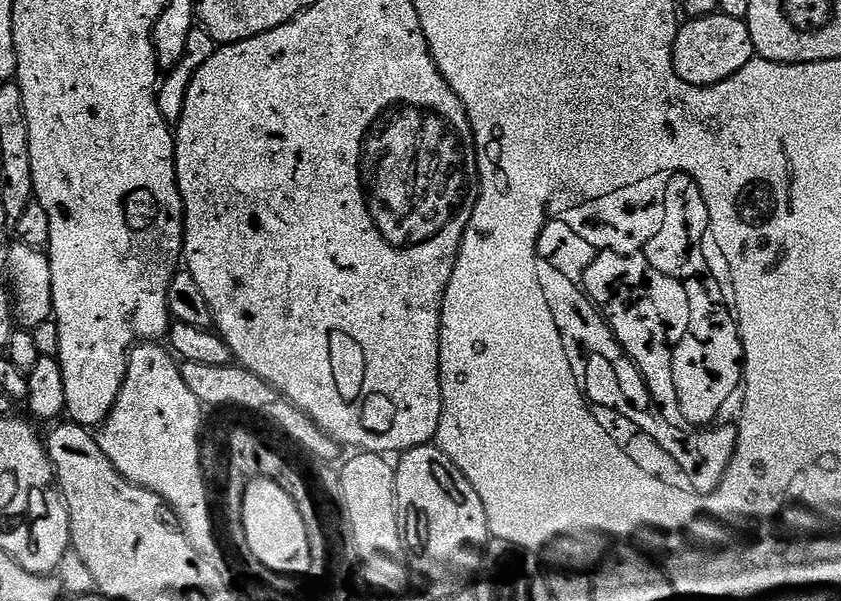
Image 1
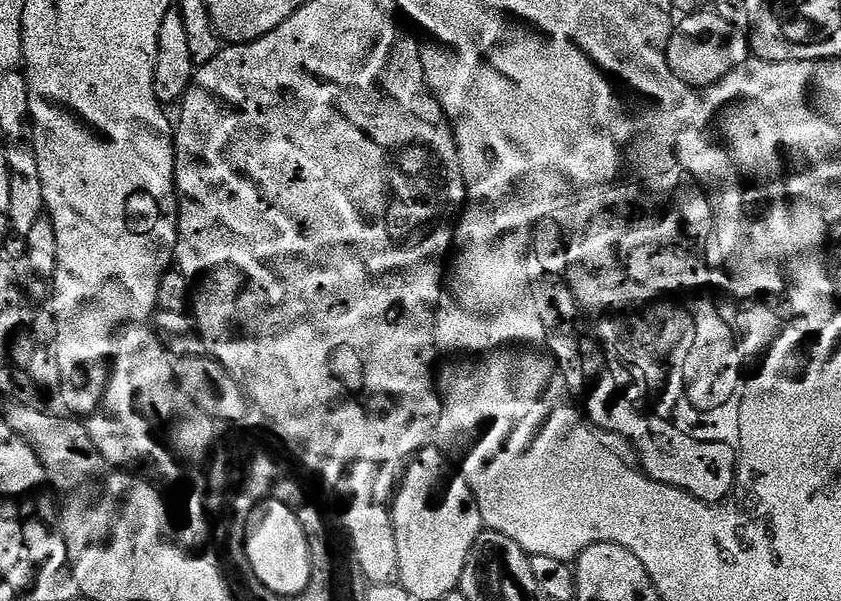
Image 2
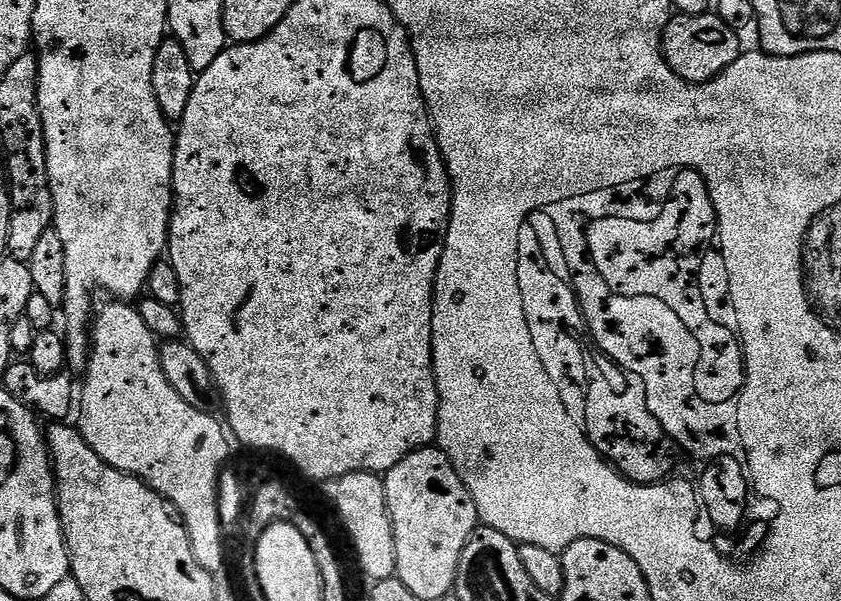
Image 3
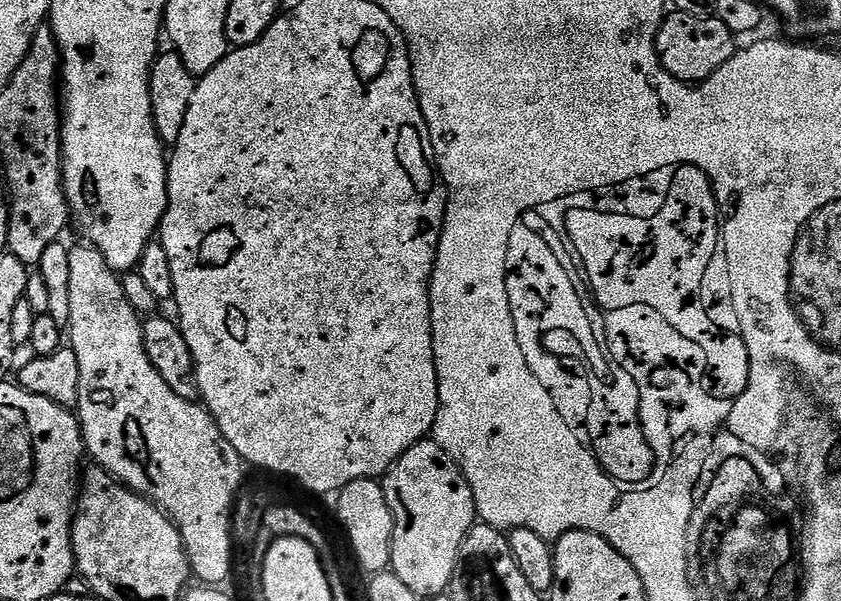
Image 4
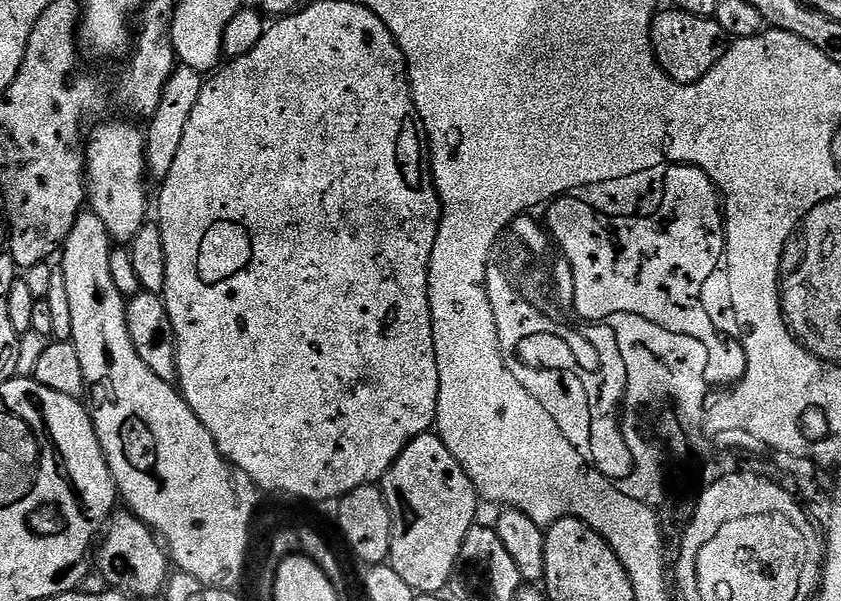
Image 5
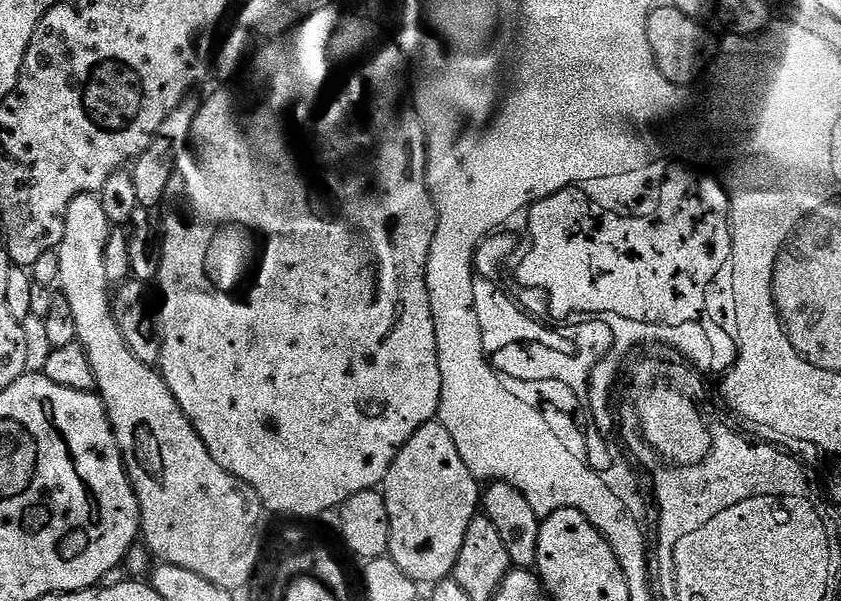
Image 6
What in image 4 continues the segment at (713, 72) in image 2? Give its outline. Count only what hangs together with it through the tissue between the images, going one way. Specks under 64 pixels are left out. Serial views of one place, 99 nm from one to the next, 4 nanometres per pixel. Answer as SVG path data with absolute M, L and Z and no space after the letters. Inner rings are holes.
M673 11L660 21L656 35L656 53L662 66L683 84L701 84L708 80L714 70L718 70L738 51L737 37L733 36L715 15L695 16Z

